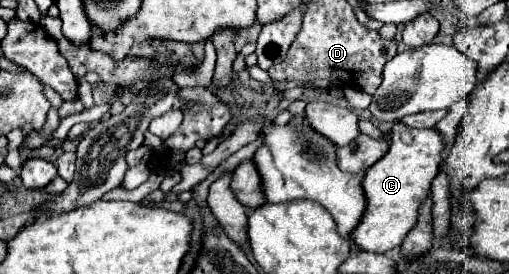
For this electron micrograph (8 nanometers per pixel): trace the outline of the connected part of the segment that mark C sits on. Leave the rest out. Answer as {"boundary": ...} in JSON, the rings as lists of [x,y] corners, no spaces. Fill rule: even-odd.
{"boundary":[[[397,122],[393,126],[389,152],[367,170],[363,178],[363,190],[367,194],[367,214],[359,230],[353,234],[353,242],[363,252],[385,254],[399,248],[403,238],[413,230],[419,220],[419,208],[431,194],[431,184],[439,174],[443,162],[445,140],[439,130],[415,130]]]}

